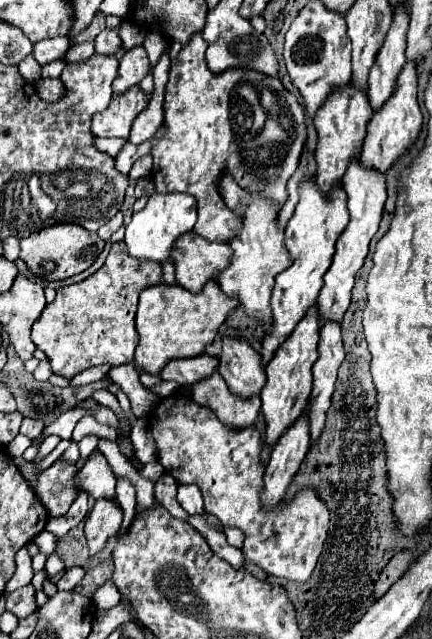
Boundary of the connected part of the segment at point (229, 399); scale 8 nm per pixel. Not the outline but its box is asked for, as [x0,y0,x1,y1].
[192,372,260,430]

